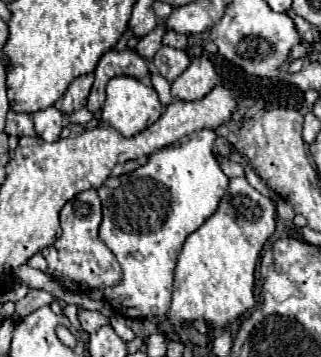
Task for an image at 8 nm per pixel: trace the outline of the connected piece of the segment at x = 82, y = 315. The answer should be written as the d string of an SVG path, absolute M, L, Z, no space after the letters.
M80 309L78 311L78 319L82 323L82 329L86 333L94 333L98 327L102 325L108 325L108 317L104 317L100 311L88 311L88 309Z

